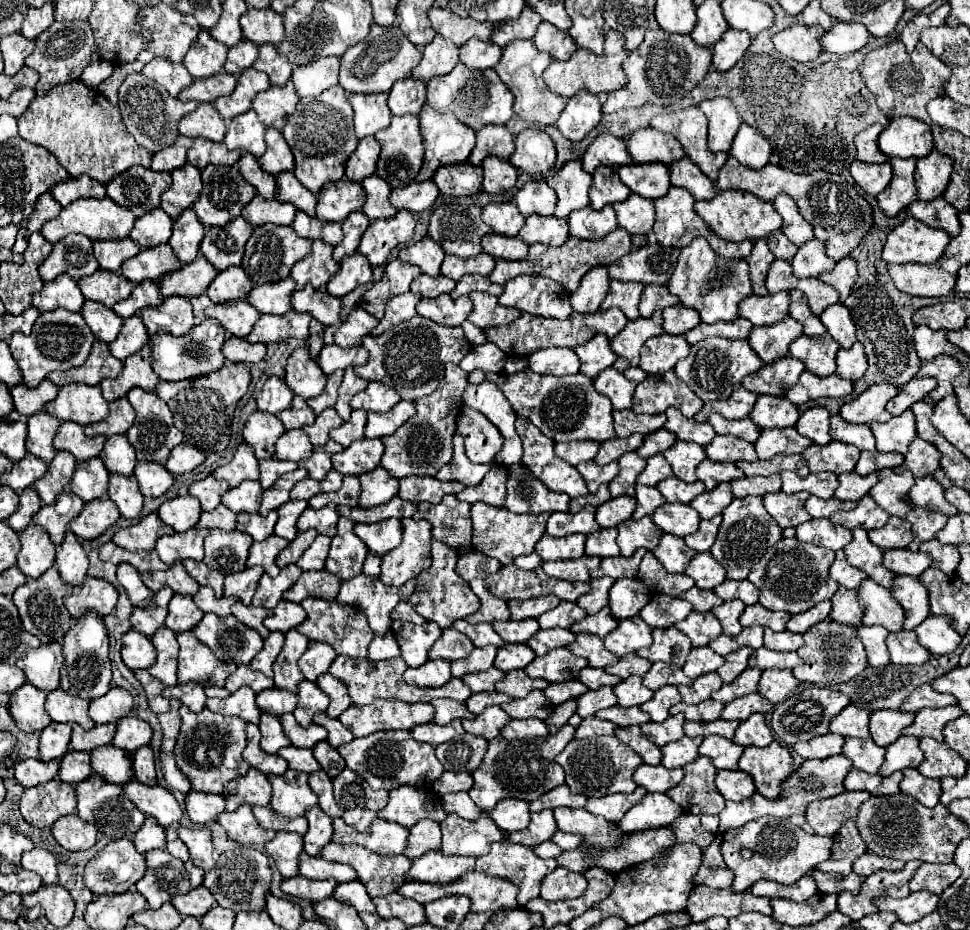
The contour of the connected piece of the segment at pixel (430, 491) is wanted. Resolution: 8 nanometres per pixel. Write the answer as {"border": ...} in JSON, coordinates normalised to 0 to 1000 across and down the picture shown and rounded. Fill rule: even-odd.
{"border":[[[422,512],[413,516],[411,533],[426,542],[432,542],[432,540],[448,542],[448,540],[455,540],[457,533],[471,531],[477,525],[479,523],[475,518],[453,518],[451,514],[444,514],[444,512]]]}

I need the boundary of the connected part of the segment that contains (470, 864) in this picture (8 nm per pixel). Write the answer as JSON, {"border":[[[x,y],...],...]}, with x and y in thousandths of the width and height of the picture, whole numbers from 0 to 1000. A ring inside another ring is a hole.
{"border":[[[444,914],[432,923],[426,925],[424,942],[432,948],[465,948],[477,942],[479,938],[486,938],[490,933],[490,923],[477,923],[477,920],[459,920],[455,914]]]}

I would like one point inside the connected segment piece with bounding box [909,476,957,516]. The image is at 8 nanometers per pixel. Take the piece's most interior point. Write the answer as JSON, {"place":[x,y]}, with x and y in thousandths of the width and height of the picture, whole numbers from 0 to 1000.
{"place":[956,530]}

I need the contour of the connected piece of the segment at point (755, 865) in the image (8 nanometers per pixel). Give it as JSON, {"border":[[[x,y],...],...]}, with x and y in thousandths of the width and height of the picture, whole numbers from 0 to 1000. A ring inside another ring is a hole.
{"border":[[[782,880],[776,882],[774,886],[768,886],[766,890],[747,895],[743,908],[743,920],[747,929],[758,938],[756,957],[768,959],[785,944],[803,951],[818,951],[826,942],[836,938],[842,929],[851,927],[857,920],[857,910],[859,910],[859,901],[834,897],[809,880]],[[768,910],[776,914],[776,923],[772,925],[764,923],[762,918],[762,912]]]}

